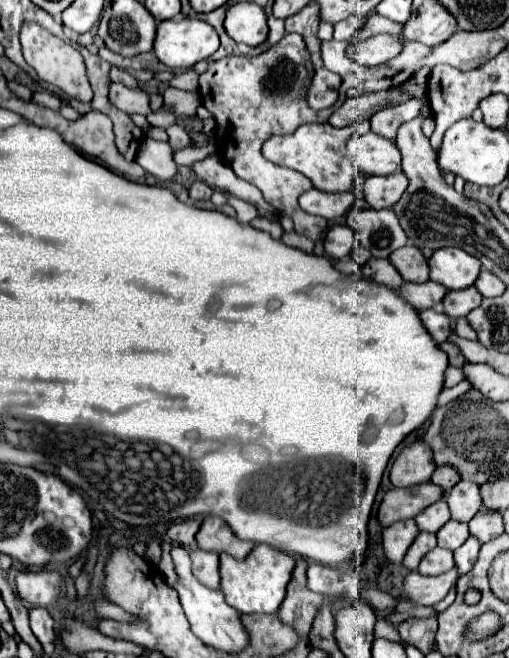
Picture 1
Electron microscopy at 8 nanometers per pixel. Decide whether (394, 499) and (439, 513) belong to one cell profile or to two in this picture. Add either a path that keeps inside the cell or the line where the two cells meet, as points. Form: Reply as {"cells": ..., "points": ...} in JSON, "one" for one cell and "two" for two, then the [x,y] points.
{"cells":"two","points":[[415,519],[423,510],[427,509],[427,506],[431,506],[431,504],[434,504],[439,500],[445,499]]}

